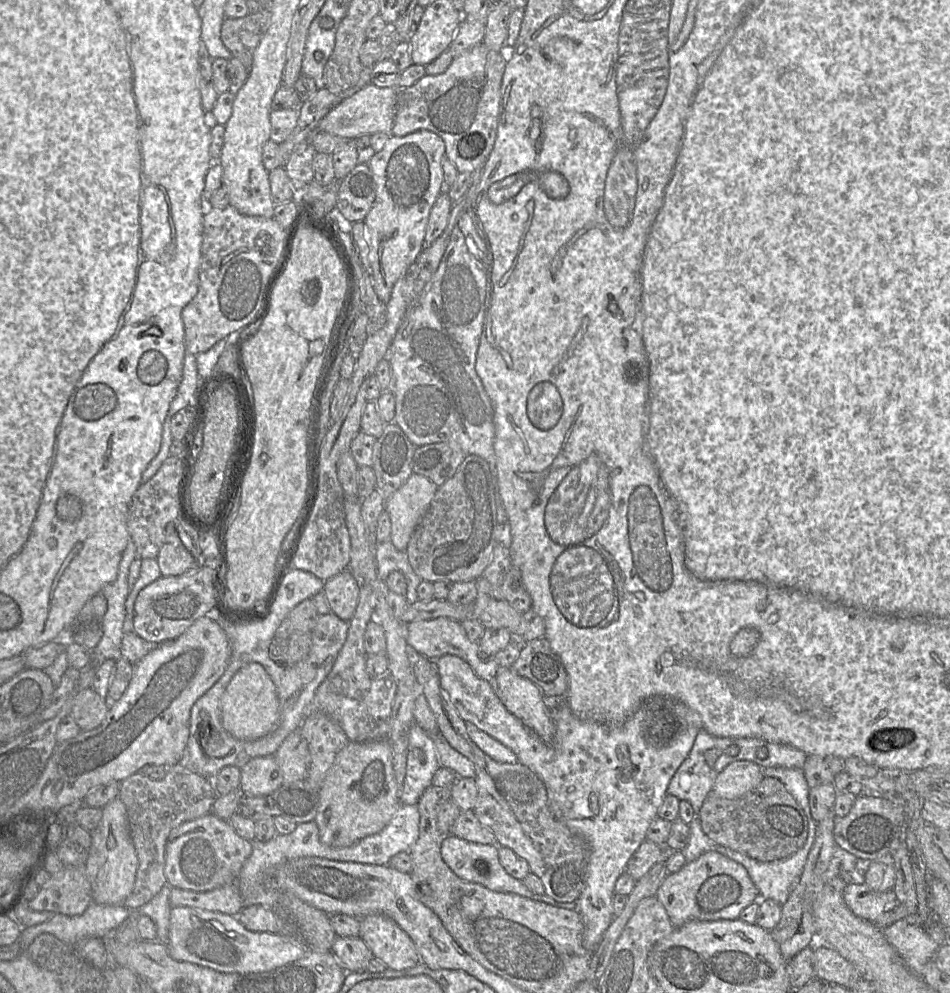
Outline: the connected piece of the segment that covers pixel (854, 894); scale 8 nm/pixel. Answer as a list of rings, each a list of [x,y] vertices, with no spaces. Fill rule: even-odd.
[[[848,883],[843,899],[854,915],[870,922],[898,904],[893,890],[875,892],[864,883]]]

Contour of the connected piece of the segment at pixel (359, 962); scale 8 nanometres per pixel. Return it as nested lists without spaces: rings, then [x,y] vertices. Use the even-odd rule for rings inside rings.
[[[360,936],[337,937],[331,951],[346,972],[366,970],[370,960],[374,957]]]

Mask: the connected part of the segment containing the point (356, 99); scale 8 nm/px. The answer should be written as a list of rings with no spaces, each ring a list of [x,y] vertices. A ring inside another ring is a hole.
[[[369,83],[332,108],[320,121],[319,130],[345,140],[380,132],[390,134],[396,111],[397,91],[396,87],[378,87]]]

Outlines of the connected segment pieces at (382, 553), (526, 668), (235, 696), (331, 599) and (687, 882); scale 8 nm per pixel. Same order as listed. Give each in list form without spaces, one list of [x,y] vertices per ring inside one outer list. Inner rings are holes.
[[[387,540],[385,542],[377,542],[374,555],[380,580],[385,582],[390,572],[400,571],[404,575],[407,583],[405,599],[408,605],[419,600],[417,587],[422,579],[411,567],[406,551],[397,550],[393,543]]]
[[[544,636],[522,643],[519,656],[511,668],[537,685],[543,696],[565,698],[568,688],[566,669]]]
[[[248,663],[233,675],[220,699],[220,715],[223,728],[239,740],[261,738],[277,727],[280,712],[276,687],[261,664]]]
[[[345,569],[324,583],[323,592],[330,610],[340,619],[349,622],[352,618],[360,592],[360,583]]]
[[[715,851],[705,852],[692,862],[686,863],[678,872],[669,873],[656,892],[674,928],[690,921],[736,920],[740,913],[758,902],[759,891],[744,866]]]

